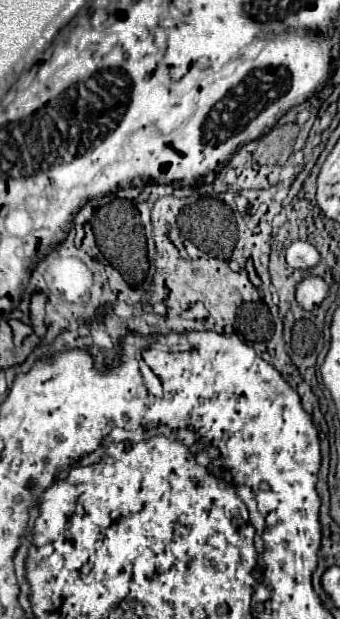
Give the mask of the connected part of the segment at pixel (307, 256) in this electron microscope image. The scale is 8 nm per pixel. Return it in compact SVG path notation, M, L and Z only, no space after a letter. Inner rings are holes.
M297 240L287 248L287 264L295 270L309 270L315 268L319 262L321 262L321 254L309 242Z

